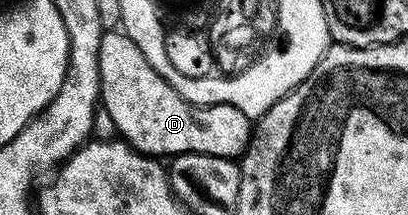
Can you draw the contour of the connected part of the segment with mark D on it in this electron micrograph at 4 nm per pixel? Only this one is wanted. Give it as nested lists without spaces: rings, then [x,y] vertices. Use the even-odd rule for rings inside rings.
[[[124,31],[102,32],[99,43],[100,104],[120,136],[148,157],[172,159],[182,153],[240,158],[253,137],[254,122],[234,105],[192,105],[151,63]]]

